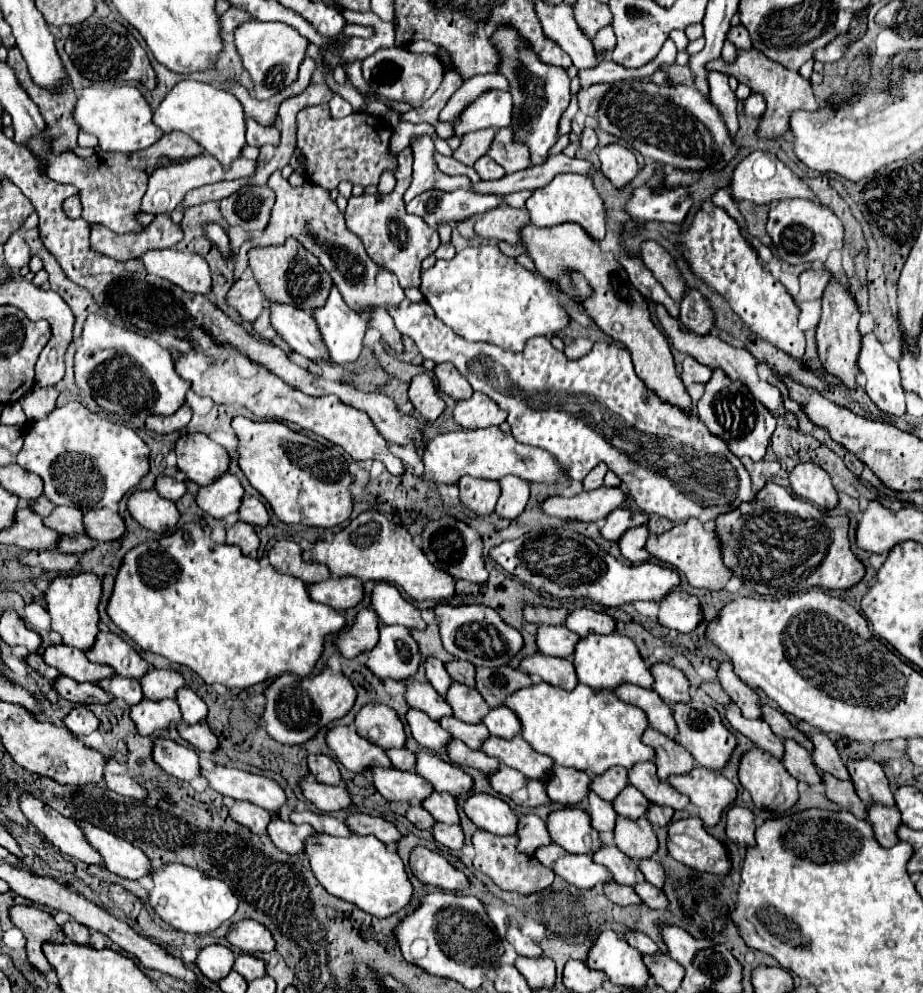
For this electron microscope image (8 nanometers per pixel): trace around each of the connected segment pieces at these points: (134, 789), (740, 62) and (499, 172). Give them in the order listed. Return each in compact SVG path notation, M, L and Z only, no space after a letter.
M106 773L104 781L106 781L110 791L114 791L114 793L118 793L122 797L130 797L130 799L136 799L136 801L148 797L148 791L140 783L136 783L132 777L128 777L128 775Z
M750 49L750 51L738 51L738 57L732 65L724 65L722 59L714 59L708 65L708 71L722 71L726 75L734 75L740 83L748 85L752 91L762 93L766 99L766 111L760 117L760 125L756 135L762 139L780 139L788 133L788 117L794 111L820 111L820 105L812 93L812 85L810 81L802 79L798 73L784 69L784 65L770 61L768 57L764 57L758 49Z
M488 155L480 157L480 161L476 161L474 169L478 171L480 179L500 179L500 177L506 175L506 171L494 159L490 159Z

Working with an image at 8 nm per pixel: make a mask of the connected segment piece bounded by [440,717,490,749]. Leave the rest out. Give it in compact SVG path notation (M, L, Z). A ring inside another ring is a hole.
M448 717L448 719L442 719L440 725L454 737L454 739L460 739L464 741L470 749L480 749L482 747L482 741L486 737L490 737L488 729L484 723L480 725L468 725L468 723L462 723L454 717Z

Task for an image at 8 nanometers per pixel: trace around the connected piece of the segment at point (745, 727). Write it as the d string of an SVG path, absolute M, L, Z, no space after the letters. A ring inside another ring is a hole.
M732 703L726 711L726 717L730 721L730 725L740 731L742 735L746 735L756 747L768 751L770 755L774 755L776 759L782 759L784 757L784 741L778 739L772 729L768 729L768 723L762 721L762 719L746 719L742 717L740 709Z

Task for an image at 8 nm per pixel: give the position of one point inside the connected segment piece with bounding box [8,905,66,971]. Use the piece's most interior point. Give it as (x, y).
(37, 925)

